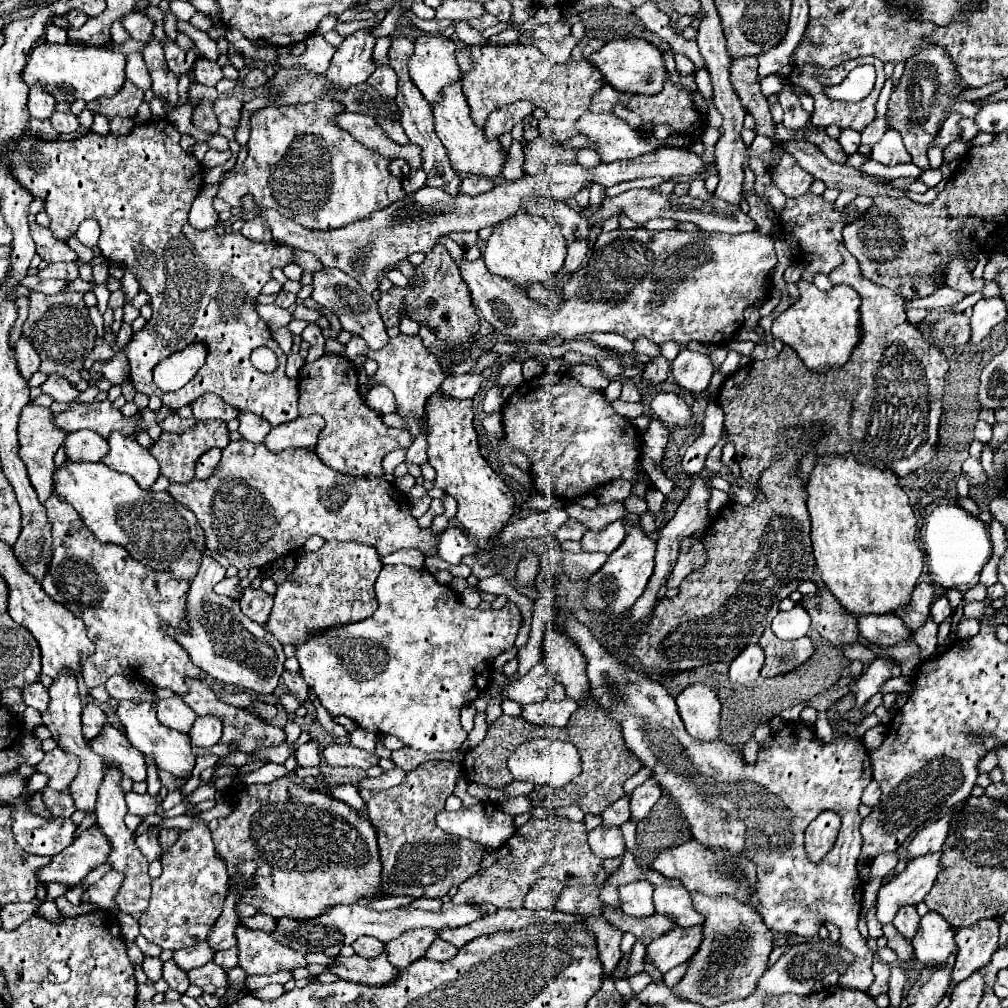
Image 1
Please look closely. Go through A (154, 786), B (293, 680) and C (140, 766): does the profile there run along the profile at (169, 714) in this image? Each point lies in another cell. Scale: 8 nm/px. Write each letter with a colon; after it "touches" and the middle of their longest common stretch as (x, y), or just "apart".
A: apart
B: apart
C: apart

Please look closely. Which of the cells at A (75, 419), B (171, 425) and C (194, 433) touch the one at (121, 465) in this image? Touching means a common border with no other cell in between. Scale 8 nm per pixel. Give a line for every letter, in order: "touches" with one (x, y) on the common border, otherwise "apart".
A: touches (122, 433)
B: apart
C: touches (155, 459)

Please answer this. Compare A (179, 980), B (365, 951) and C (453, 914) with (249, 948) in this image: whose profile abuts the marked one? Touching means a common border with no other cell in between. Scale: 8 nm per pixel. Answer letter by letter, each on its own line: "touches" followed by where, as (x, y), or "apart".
A: apart
B: apart
C: touches (286, 944)

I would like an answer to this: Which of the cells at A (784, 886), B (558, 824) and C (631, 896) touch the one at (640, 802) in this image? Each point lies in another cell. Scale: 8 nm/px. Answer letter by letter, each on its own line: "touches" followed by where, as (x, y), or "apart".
A: touches (657, 783)
B: apart
C: apart

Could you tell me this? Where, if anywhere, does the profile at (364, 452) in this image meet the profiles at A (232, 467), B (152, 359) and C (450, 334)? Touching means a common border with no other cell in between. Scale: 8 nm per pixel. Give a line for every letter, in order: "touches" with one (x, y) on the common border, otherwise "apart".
A: touches (344, 473)
B: touches (298, 396)
C: apart

